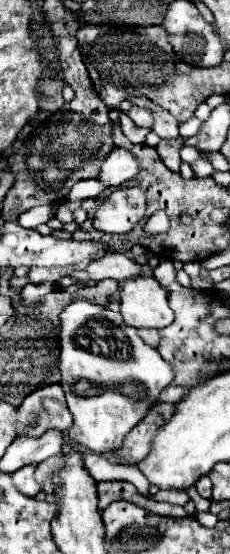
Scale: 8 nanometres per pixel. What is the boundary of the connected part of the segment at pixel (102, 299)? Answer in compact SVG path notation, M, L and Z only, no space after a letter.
M104 279L96 283L94 287L88 287L88 301L98 303L98 305L108 305L110 295L114 295L116 291L118 291L118 283L112 279Z

